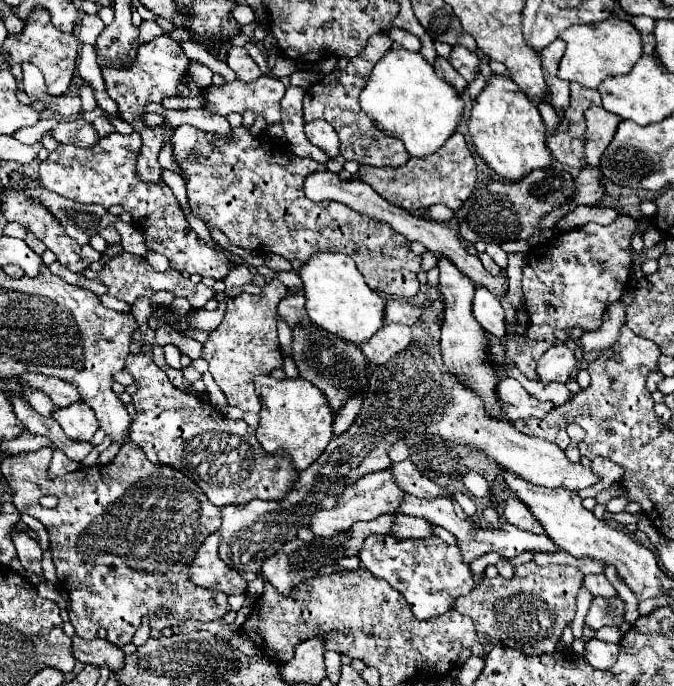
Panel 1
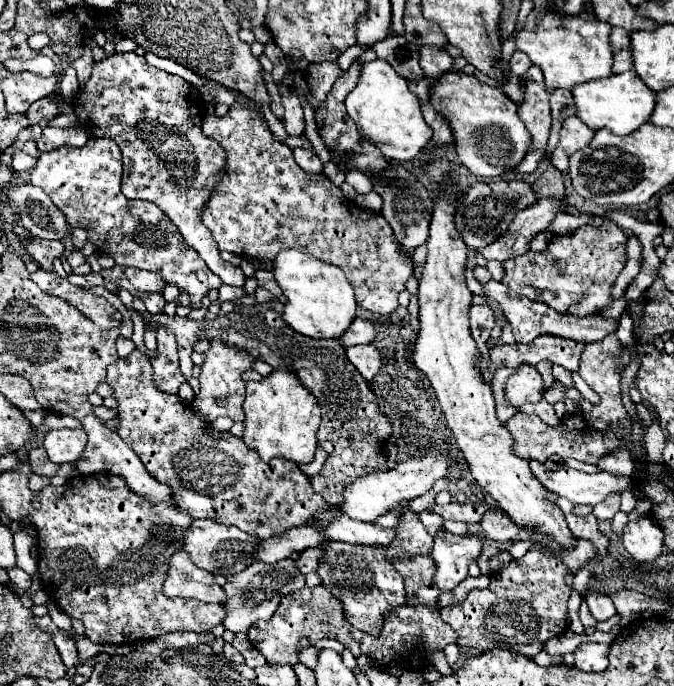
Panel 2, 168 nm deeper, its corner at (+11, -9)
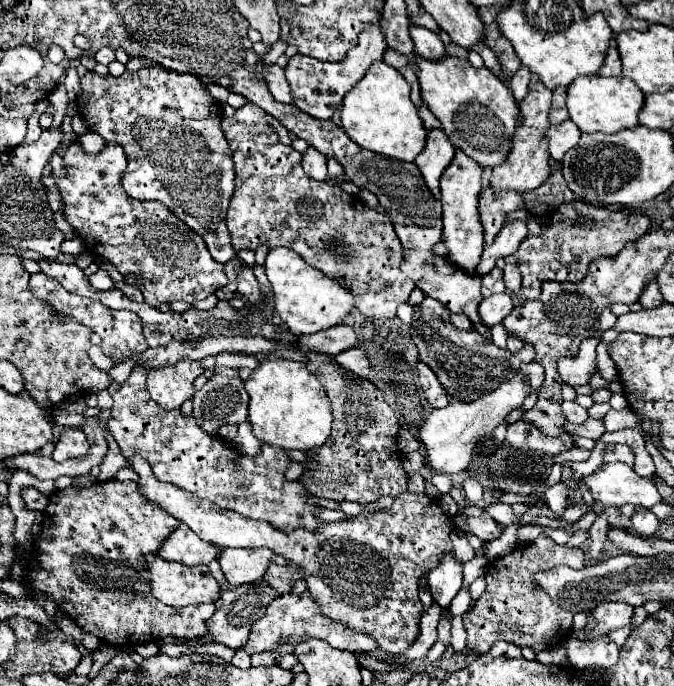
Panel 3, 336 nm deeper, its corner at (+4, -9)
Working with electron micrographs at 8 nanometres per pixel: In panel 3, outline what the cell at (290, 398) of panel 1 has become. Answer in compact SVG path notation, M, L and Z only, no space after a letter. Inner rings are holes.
M261 360L259 366L251 372L251 376L245 380L245 390L249 392L249 422L253 424L253 434L267 444L281 446L285 450L313 450L325 444L331 432L331 408L329 398L325 394L323 384L307 370L303 362L293 360Z

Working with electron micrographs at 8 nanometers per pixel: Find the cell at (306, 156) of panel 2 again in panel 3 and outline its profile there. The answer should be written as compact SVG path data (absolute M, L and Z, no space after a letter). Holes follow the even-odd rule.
M309 146L309 150L303 154L303 170L309 178L315 180L327 180L327 156Z

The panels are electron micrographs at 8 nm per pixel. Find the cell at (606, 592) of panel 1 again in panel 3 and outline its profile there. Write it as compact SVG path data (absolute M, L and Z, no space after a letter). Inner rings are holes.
M603 602L593 610L593 616L597 620L597 628L593 630L593 638L607 634L609 630L621 628L631 624L633 618L633 606L627 606L625 602Z

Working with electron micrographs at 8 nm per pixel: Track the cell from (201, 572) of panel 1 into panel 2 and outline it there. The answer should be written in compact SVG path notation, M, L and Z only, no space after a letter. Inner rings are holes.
M180 550L170 558L170 570L162 590L168 598L194 598L216 604L224 604L228 600L224 588L216 584L214 576L198 568L186 550Z

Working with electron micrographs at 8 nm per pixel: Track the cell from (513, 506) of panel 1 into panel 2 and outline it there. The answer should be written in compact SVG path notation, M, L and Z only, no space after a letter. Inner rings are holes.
M488 510L482 516L482 528L484 528L484 536L492 538L492 540L500 540L500 542L508 542L508 540L518 540L518 526L500 510Z

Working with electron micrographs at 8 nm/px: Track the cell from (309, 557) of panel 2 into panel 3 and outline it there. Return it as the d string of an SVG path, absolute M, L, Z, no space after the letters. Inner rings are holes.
M271 564L267 568L267 574L263 574L261 582L271 586L279 596L281 594L289 594L291 592L291 582L293 580L299 580L299 572L295 572L291 566L277 566L277 564Z

